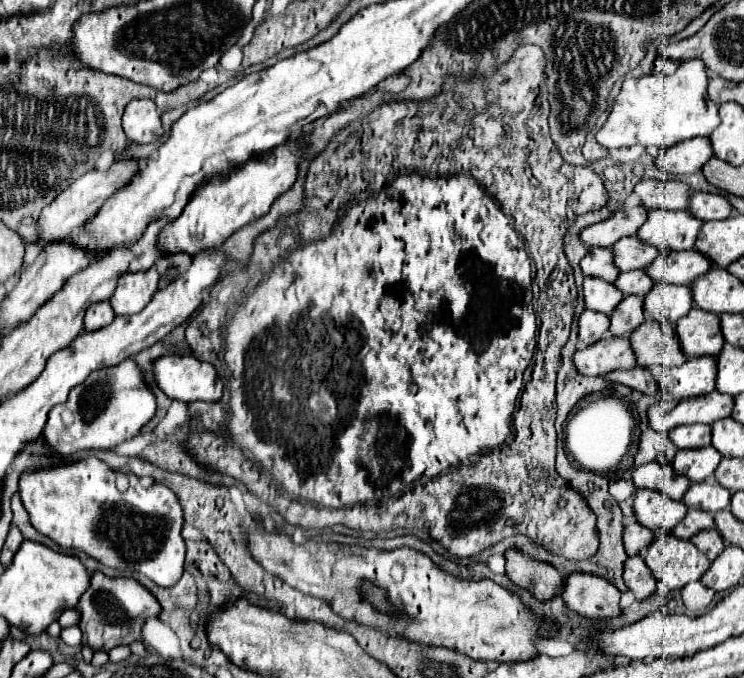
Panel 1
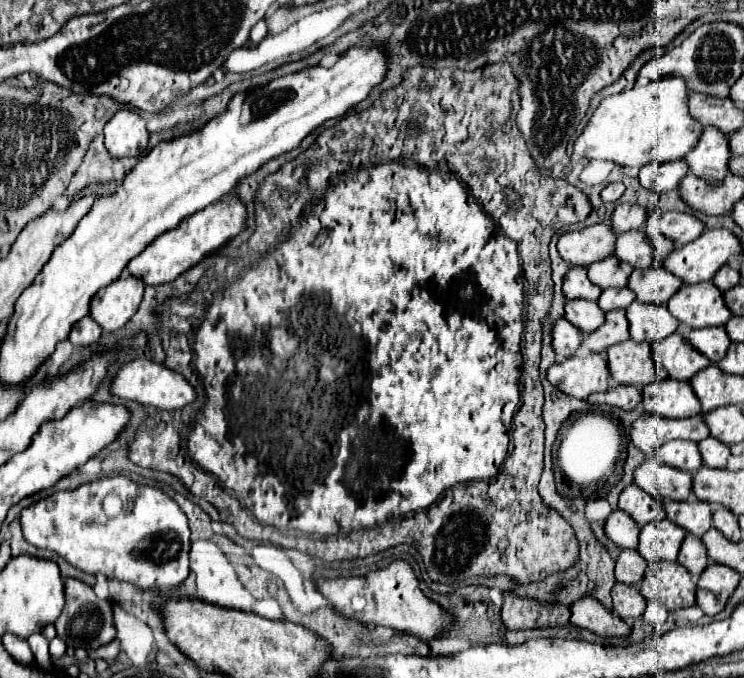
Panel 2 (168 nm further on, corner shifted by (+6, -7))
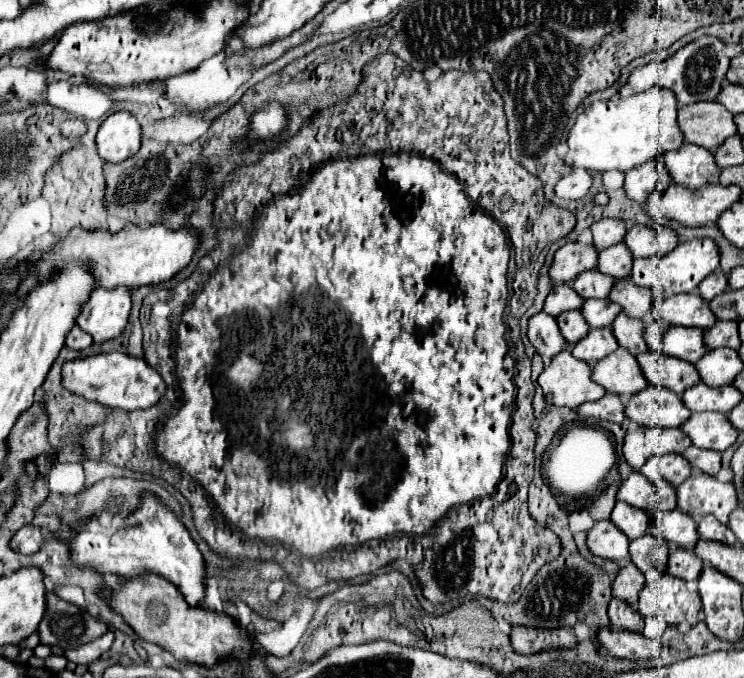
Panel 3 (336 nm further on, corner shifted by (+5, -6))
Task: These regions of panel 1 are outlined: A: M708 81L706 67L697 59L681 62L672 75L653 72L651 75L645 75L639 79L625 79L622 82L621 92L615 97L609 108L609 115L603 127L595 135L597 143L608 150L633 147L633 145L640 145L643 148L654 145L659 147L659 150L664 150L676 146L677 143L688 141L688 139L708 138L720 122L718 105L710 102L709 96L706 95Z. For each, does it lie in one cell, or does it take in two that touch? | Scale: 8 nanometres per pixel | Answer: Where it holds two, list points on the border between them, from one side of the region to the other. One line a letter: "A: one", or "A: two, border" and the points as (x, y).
A: one

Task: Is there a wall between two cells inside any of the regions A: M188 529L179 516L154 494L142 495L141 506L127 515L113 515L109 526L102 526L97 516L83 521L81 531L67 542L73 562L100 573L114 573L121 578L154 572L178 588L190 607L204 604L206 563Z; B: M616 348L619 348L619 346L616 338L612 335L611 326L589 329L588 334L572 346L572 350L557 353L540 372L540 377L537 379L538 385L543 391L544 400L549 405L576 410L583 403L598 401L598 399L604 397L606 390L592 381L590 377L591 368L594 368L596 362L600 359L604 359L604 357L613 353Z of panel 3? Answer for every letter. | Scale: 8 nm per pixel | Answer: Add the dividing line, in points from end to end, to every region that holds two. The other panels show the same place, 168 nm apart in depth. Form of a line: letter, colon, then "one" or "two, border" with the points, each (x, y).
A: one
B: two, border (571, 350), (570, 352), (574, 356), (584, 360), (591, 367)

